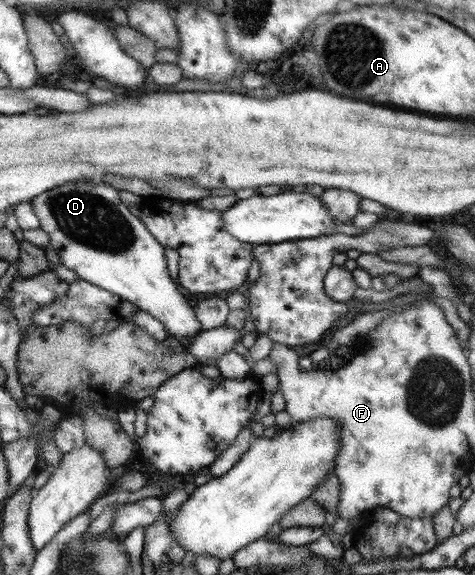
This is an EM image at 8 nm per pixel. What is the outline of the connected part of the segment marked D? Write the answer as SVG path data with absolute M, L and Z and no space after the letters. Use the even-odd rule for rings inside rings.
M87 181L67 182L41 193L36 198L31 198L29 202L41 221L40 228L49 235L50 245L59 255L61 263L67 269L75 271L79 280L110 291L122 297L124 302L131 302L139 309L147 311L163 323L169 336L179 340L193 341L197 334L203 331L200 321L197 321L189 295L173 282L167 271L165 248L154 239L151 232L147 230L147 226L137 216L131 214L129 208L121 202L119 190L104 182L96 184Z

